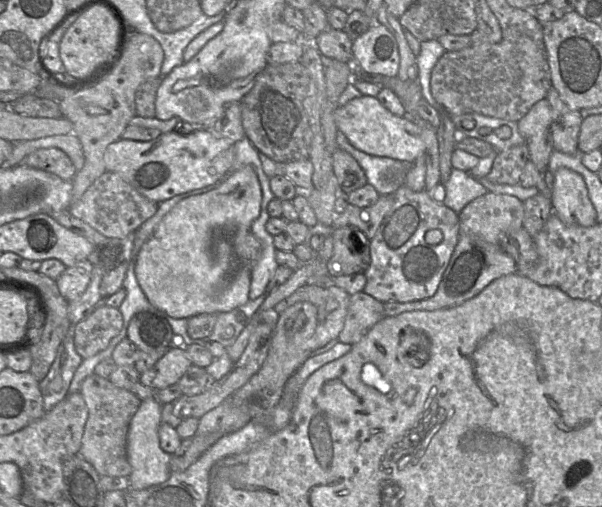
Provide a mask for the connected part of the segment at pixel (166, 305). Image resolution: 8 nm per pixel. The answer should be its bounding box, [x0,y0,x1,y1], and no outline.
[133,165,262,319]

